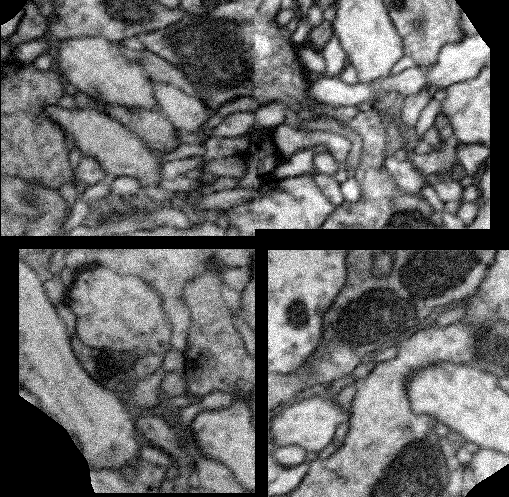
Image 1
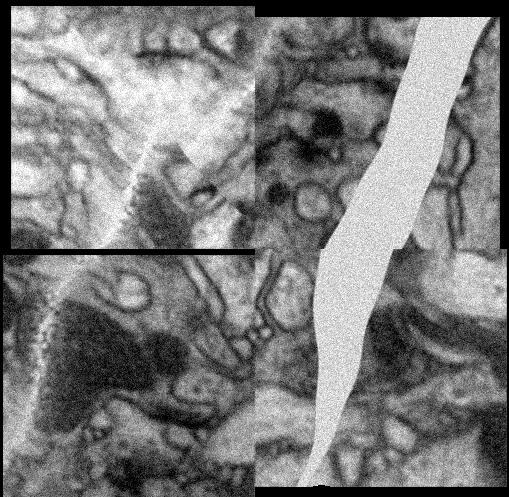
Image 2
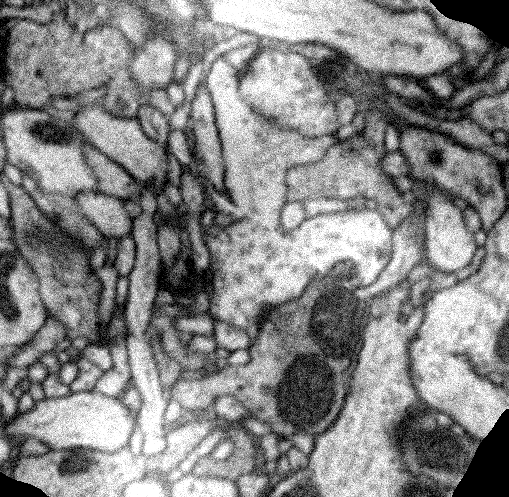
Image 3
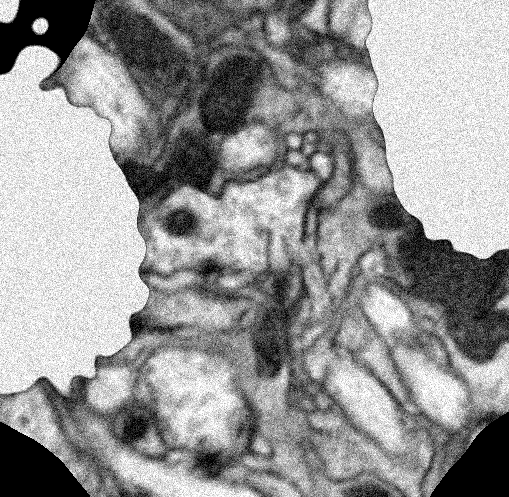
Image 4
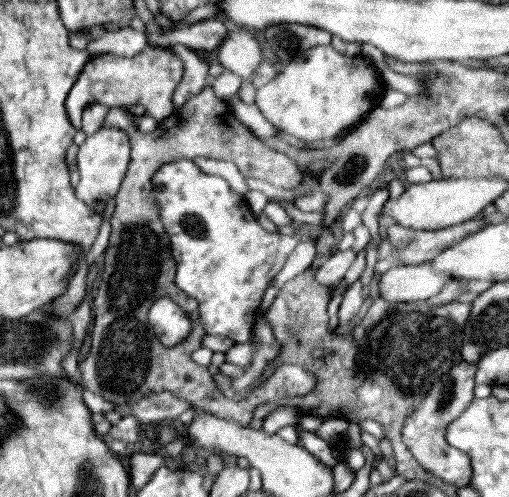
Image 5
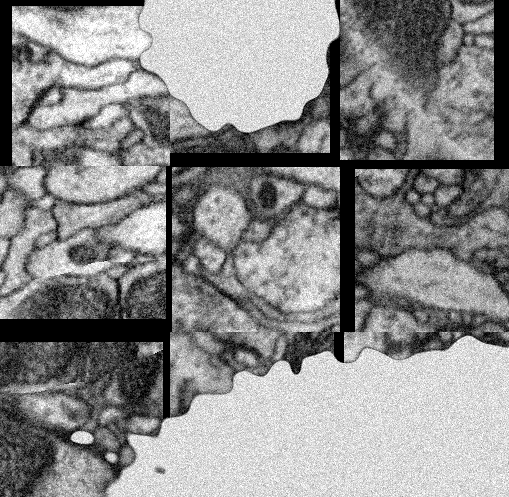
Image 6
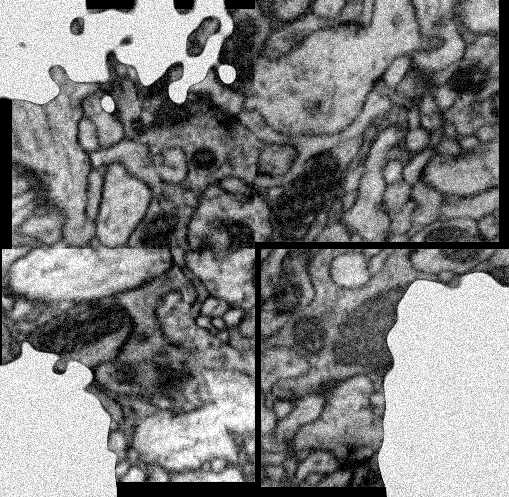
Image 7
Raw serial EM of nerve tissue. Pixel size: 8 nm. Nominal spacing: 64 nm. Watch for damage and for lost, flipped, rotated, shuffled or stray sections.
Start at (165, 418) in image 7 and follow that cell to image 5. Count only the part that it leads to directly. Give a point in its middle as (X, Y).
(290, 473)

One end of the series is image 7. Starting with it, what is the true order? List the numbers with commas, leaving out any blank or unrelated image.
7, 2, 6, 4, 5, 1, 3

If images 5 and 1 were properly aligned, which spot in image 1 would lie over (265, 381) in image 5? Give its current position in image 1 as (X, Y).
(321, 127)

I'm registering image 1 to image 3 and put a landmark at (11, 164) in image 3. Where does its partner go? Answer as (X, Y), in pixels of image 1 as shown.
(116, 42)

